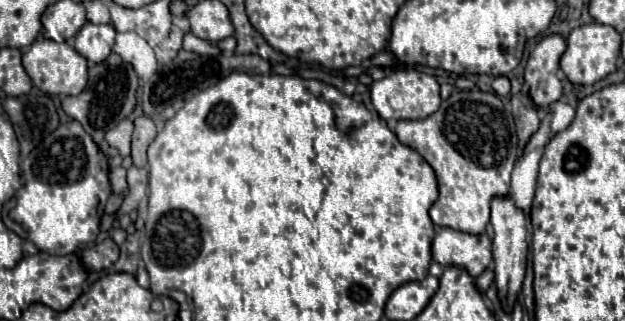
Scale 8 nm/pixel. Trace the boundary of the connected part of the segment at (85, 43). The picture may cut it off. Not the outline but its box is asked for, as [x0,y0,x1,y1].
[74,21,116,63]

